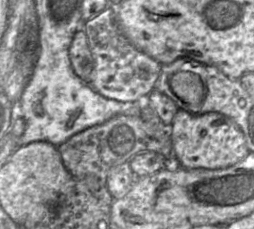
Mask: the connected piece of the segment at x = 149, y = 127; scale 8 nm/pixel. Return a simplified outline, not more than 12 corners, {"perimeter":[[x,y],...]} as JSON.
{"perimeter":[[116,115],[59,145],[75,180],[154,151],[175,162],[169,127]]}

